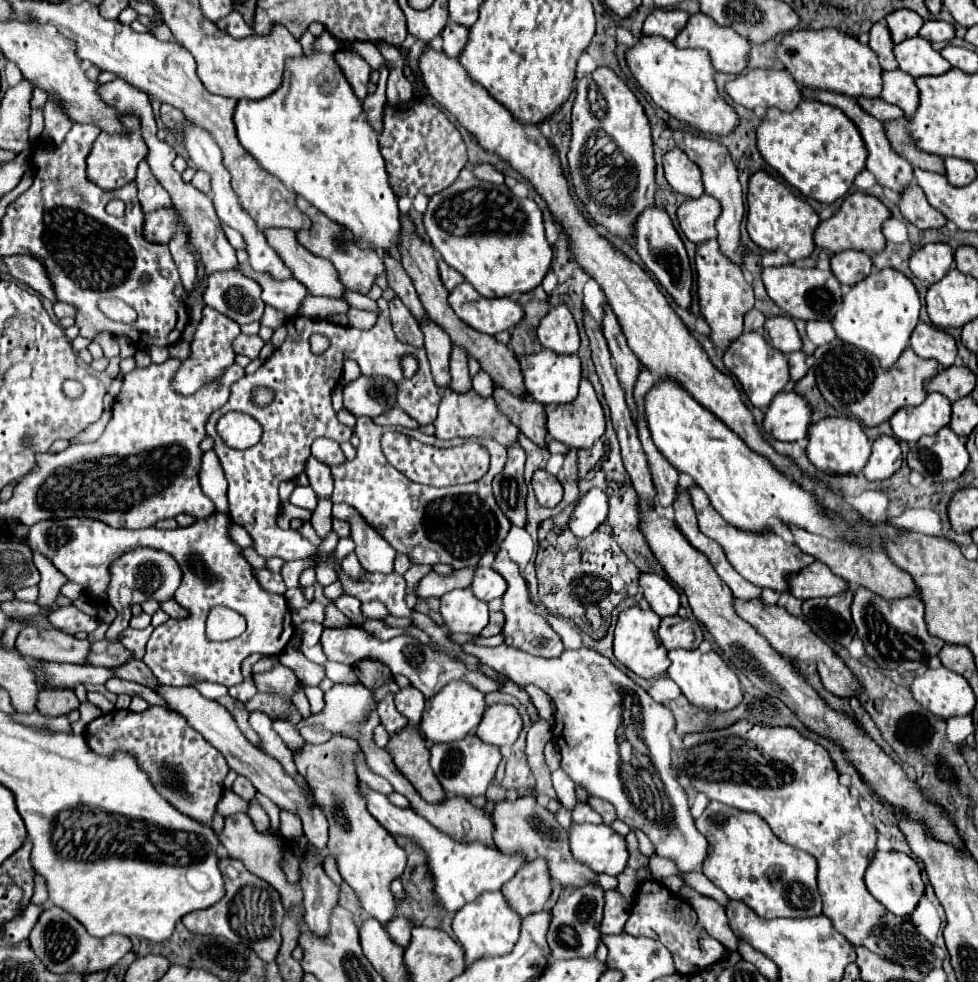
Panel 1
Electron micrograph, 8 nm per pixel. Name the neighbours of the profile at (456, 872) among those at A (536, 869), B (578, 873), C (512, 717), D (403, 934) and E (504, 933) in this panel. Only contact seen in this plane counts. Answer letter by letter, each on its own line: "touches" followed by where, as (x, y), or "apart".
A: touches (513, 876)
B: touches (511, 854)
C: apart
D: apart
E: touches (475, 898)

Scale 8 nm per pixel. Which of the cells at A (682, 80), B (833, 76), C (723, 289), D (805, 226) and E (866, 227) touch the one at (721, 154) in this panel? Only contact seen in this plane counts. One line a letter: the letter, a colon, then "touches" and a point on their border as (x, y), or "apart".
A: touches (701, 134)
B: apart
C: touches (725, 254)
D: touches (745, 203)
E: apart

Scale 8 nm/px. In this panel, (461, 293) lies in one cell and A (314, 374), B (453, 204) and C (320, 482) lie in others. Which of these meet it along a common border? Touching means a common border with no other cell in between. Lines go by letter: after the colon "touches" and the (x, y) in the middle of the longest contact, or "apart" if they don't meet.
A: apart
B: touches (486, 297)
C: apart

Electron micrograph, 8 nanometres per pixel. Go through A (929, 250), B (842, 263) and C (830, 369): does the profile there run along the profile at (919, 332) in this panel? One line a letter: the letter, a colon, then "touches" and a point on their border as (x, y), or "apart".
A: apart
B: apart
C: touches (924, 357)

